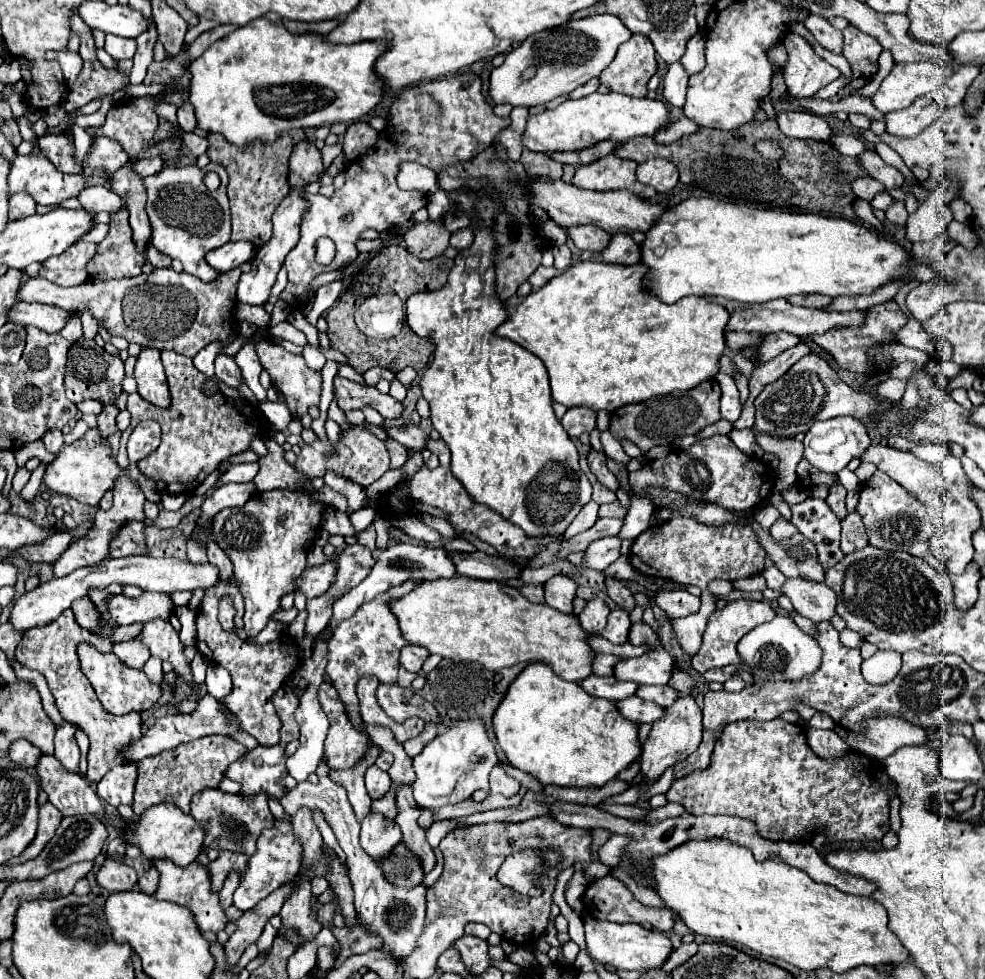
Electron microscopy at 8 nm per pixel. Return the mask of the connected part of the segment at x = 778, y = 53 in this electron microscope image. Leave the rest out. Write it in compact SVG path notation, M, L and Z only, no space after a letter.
M783 45L773 47L773 49L769 51L769 57L771 57L771 61L773 61L775 67L783 67L783 65L787 63L787 51L785 51Z

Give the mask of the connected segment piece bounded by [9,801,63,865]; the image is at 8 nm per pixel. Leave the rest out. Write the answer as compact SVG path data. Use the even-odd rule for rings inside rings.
M47 801L45 805L41 805L41 809L39 809L39 829L37 829L37 837L33 839L31 847L27 847L19 857L11 859L9 863L15 865L15 863L25 863L29 859L35 859L43 851L43 847L49 843L49 839L55 835L61 819L63 819L63 813L51 801Z

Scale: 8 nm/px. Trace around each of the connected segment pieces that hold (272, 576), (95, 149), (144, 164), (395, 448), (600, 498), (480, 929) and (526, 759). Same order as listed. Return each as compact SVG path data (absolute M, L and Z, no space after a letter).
M323 487L311 495L301 491L273 489L255 493L237 511L221 511L213 521L213 537L219 547L229 555L235 567L241 593L245 597L245 631L249 637L257 635L267 621L279 611L279 599L295 589L295 579L305 569L307 551L313 547L319 535L323 505L335 505L345 511L347 501L343 495Z
M97 137L95 143L91 145L87 165L95 171L105 171L105 173L115 173L119 167L123 167L129 161L129 155L123 151L115 139L107 137Z
M155 155L155 159L141 159L139 163L135 163L135 171L137 171L141 177L155 175L155 173L159 173L163 167L165 167L165 159L159 159L157 155Z
M389 435L385 439L385 447L387 447L389 457L391 457L391 469L399 469L407 463L407 459L409 459L407 447L403 447L401 443L395 443L395 439L391 439Z
M581 469L581 471L589 477L589 481L591 481L591 485L593 485L593 501L595 501L595 503L601 505L601 503L611 503L611 501L617 499L617 495L613 495L609 489L605 489L589 471L583 471L583 469Z
M467 923L465 933L467 933L467 935L475 935L475 937L487 941L487 937L491 935L491 929L489 929L487 925L483 925L483 923Z
M531 663L521 671L497 707L493 727L509 763L533 775L541 785L603 787L607 781L615 779L619 771L633 765L641 755L639 725L621 717L615 703L591 697L581 687L577 687L577 683L569 683L557 677L549 663Z

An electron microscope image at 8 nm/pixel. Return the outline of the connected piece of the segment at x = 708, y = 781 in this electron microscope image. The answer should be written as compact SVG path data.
M771 719L771 721L739 721L739 723L731 723L727 725L727 729L723 731L721 739L717 741L715 749L713 749L713 755L711 755L711 765L707 769L699 769L699 771L693 771L691 775L685 775L681 779L675 779L675 783L671 785L671 789L667 791L667 799L669 801L675 801L679 805L685 807L687 813L691 815L731 815L731 817L741 817L741 819L749 819L757 825L757 831L771 839L771 841L811 841L815 835L819 833L825 833L827 835L827 841L825 843L833 843L833 841L859 841L859 843L865 843L865 841L881 841L883 835L891 829L889 827L889 801L897 795L897 789L895 789L895 781L883 771L883 765L881 761L875 761L859 751L849 751L847 755L843 757L837 757L837 759L823 759L823 757L817 757L809 745L807 745L807 737L805 737L805 731L803 727L795 725L795 723L787 723L783 719Z

